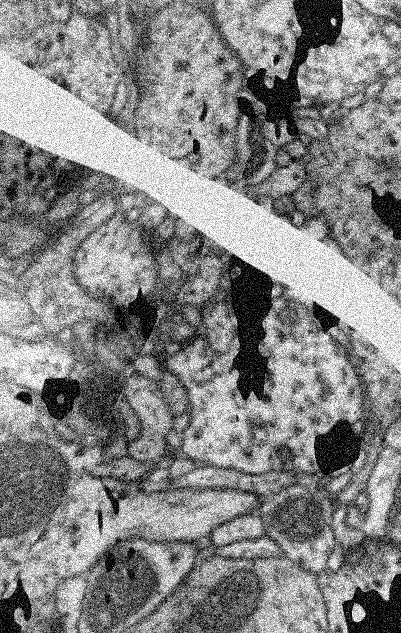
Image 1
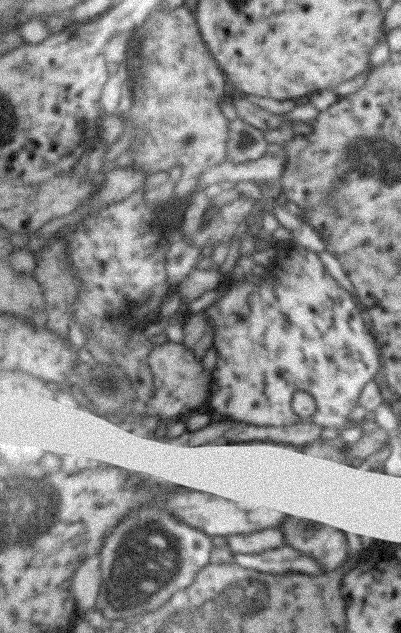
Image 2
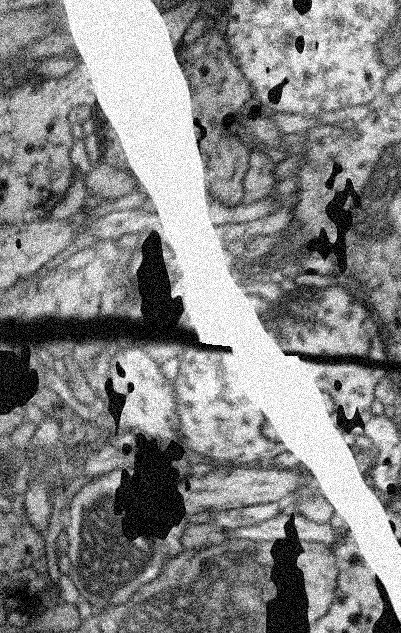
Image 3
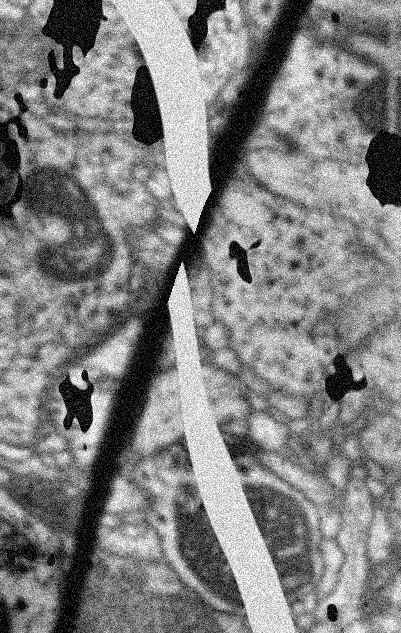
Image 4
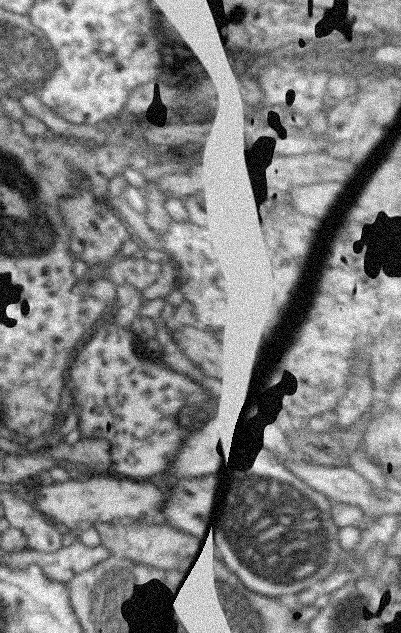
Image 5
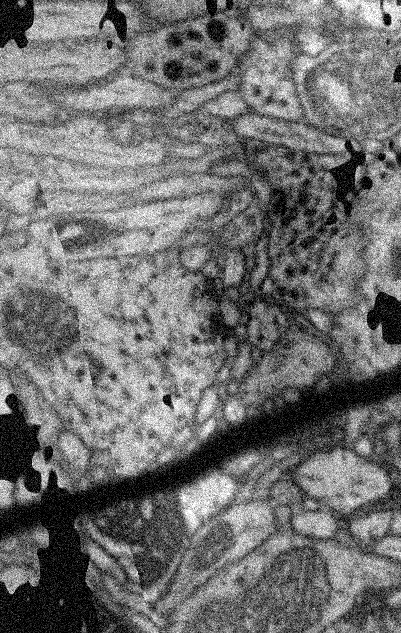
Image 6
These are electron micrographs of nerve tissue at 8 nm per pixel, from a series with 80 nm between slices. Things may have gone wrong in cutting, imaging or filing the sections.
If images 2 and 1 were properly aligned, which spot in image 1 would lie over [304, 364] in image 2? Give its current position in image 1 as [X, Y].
[285, 413]

